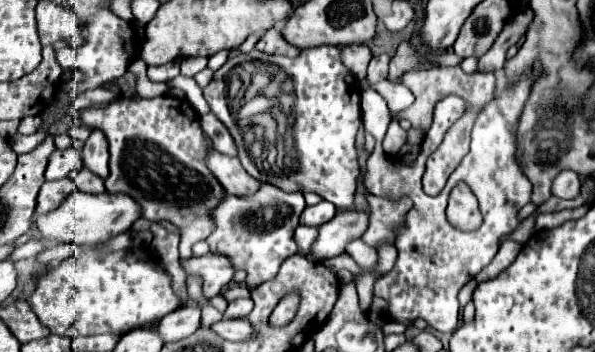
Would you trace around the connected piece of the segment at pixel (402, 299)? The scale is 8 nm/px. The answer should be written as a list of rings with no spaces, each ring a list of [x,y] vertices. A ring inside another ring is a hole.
[[[534,62],[528,74],[522,74],[514,82],[506,82],[502,92],[496,94],[494,100],[480,110],[472,128],[470,152],[462,158],[460,166],[448,178],[446,188],[436,198],[430,198],[422,192],[420,180],[424,174],[424,162],[436,150],[436,146],[442,144],[442,138],[448,132],[448,128],[458,118],[464,116],[466,102],[460,96],[450,94],[436,104],[434,120],[422,142],[420,154],[412,164],[406,166],[402,158],[386,156],[382,148],[385,133],[391,122],[386,101],[374,90],[362,92],[360,108],[362,108],[364,129],[376,138],[376,146],[370,158],[366,160],[366,172],[362,172],[362,184],[370,194],[386,198],[390,202],[400,202],[404,198],[410,198],[414,202],[414,210],[404,214],[402,226],[394,228],[396,232],[394,244],[398,248],[396,266],[388,274],[378,278],[374,284],[374,296],[380,296],[388,302],[386,318],[390,322],[402,322],[410,326],[412,322],[422,318],[434,330],[452,334],[458,328],[458,310],[460,310],[458,292],[466,282],[476,278],[476,274],[492,262],[492,258],[500,248],[502,238],[510,236],[522,224],[518,212],[532,200],[532,184],[524,176],[516,160],[516,130],[524,104],[532,92],[532,86],[540,76],[542,76],[542,66],[540,62]],[[458,182],[466,182],[480,202],[480,214],[484,222],[474,232],[454,230],[444,214],[450,190]]]

